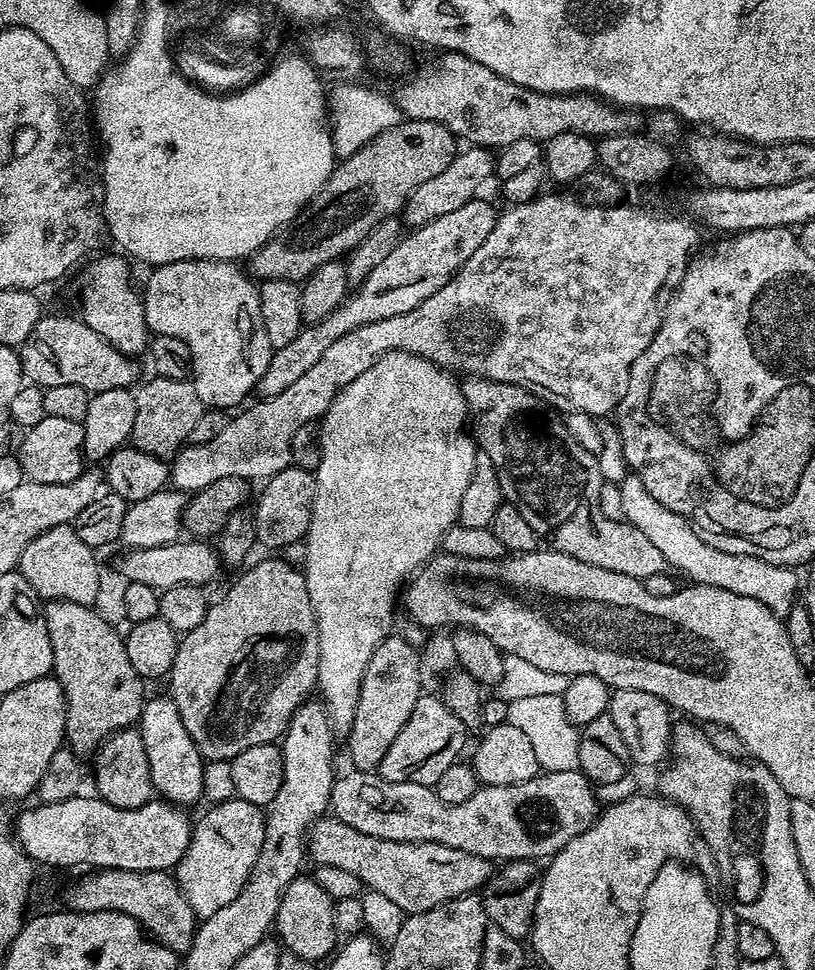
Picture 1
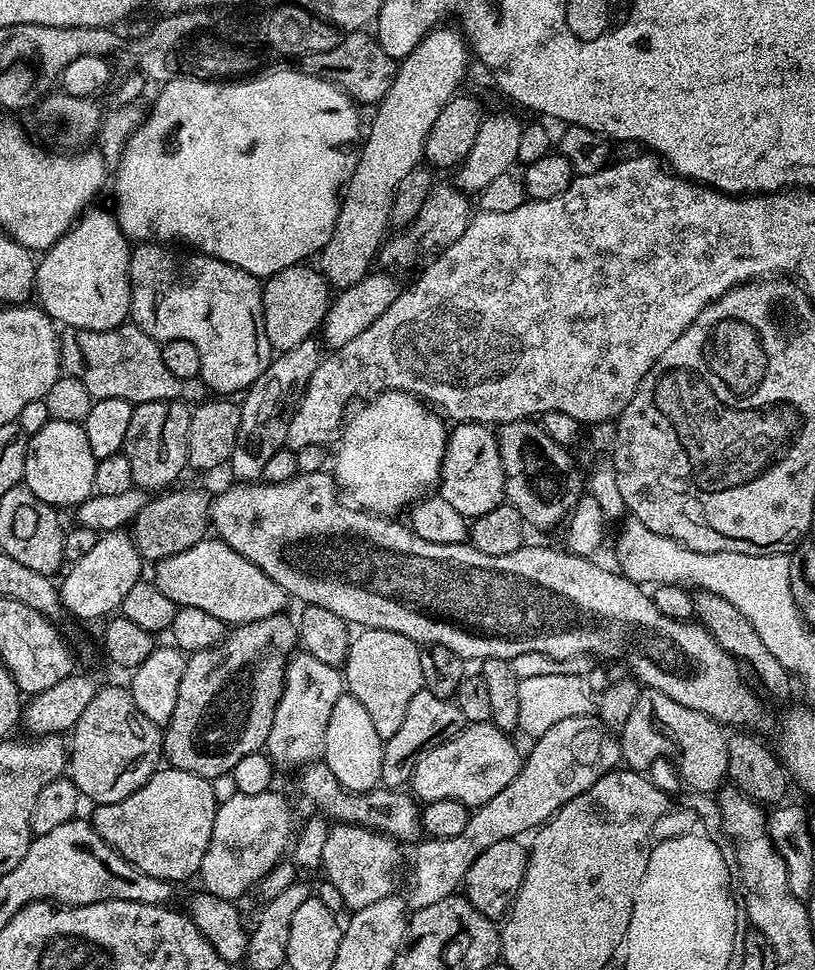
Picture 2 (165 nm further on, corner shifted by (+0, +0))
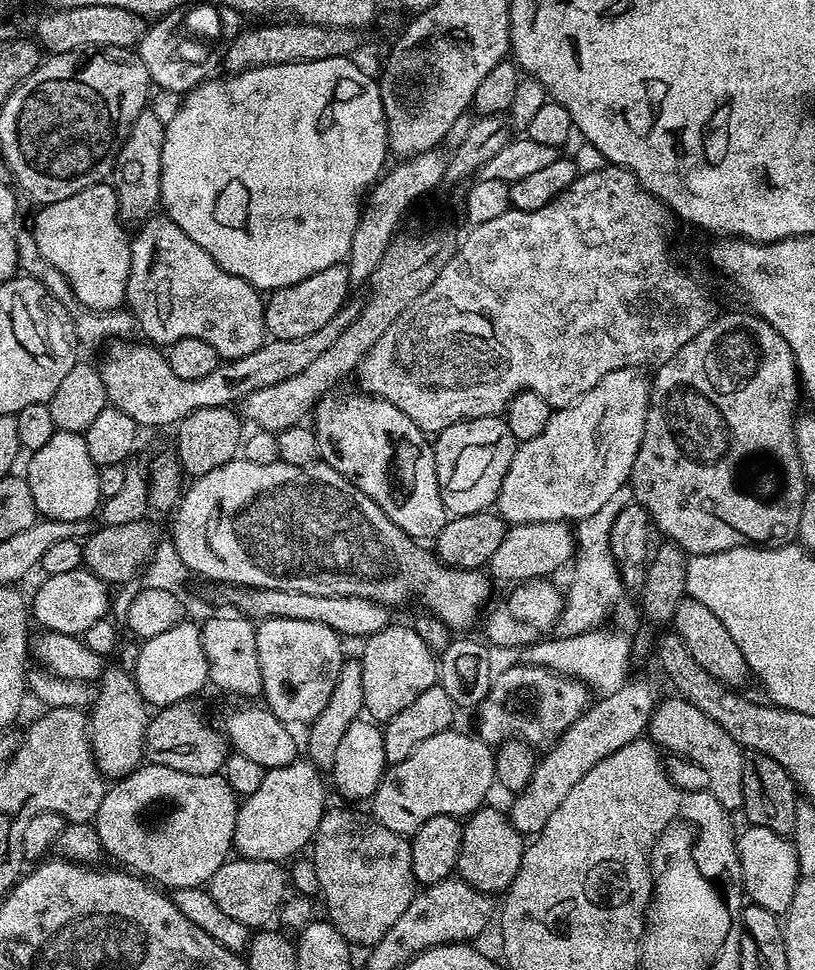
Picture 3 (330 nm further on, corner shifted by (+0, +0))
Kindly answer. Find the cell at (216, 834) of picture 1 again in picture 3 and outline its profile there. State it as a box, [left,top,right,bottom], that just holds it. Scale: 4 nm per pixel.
[232,758,326,862]

